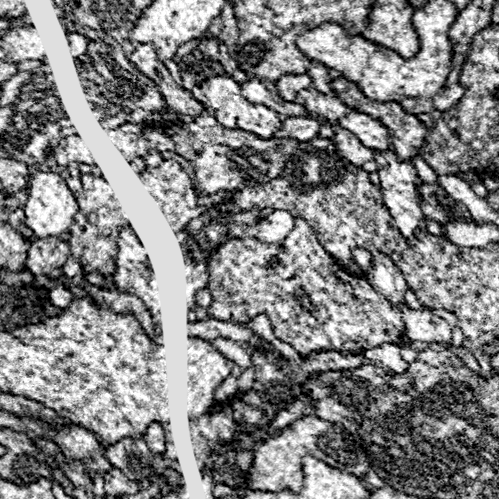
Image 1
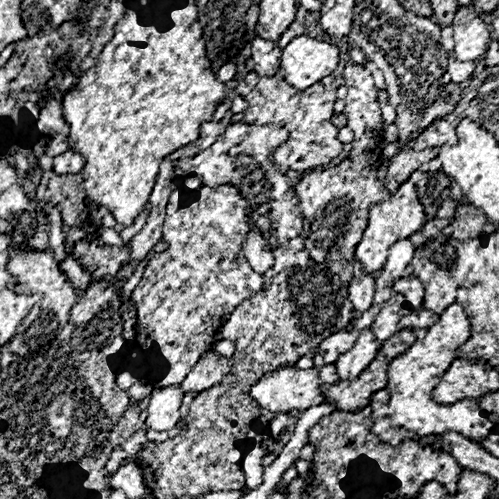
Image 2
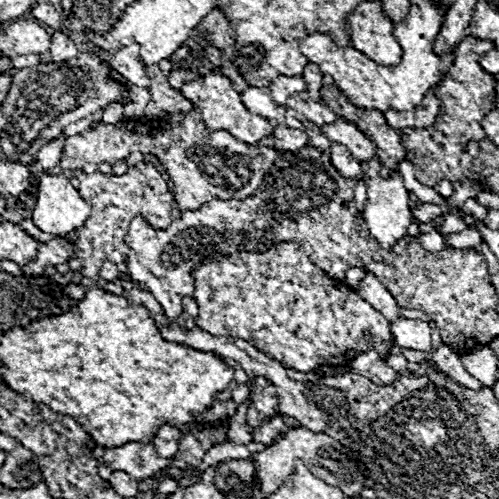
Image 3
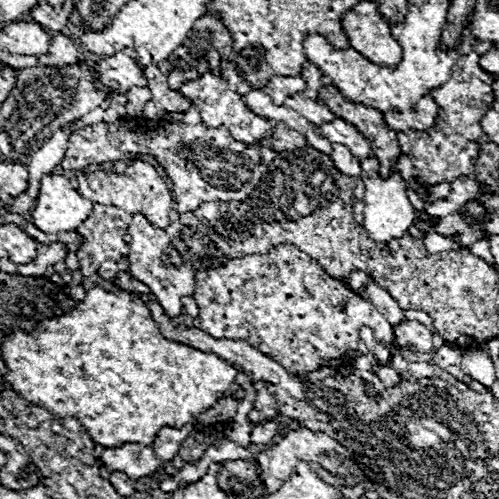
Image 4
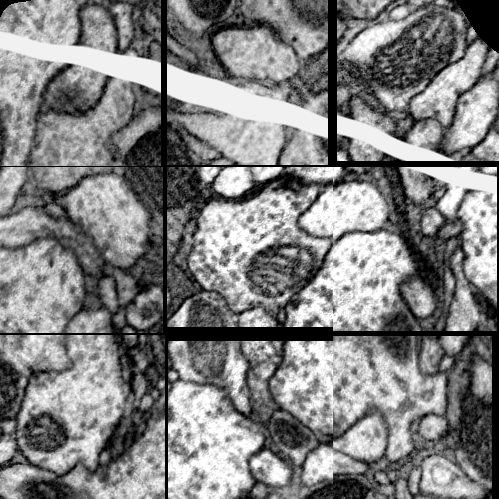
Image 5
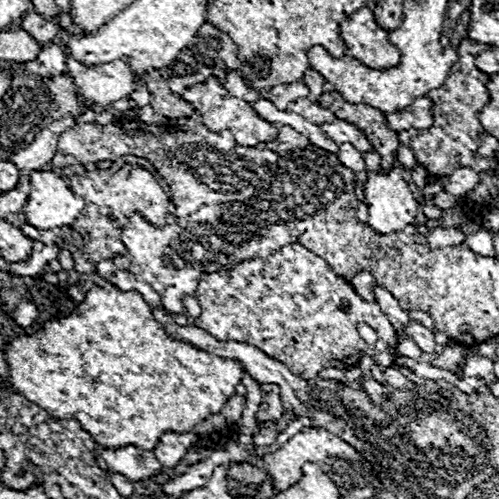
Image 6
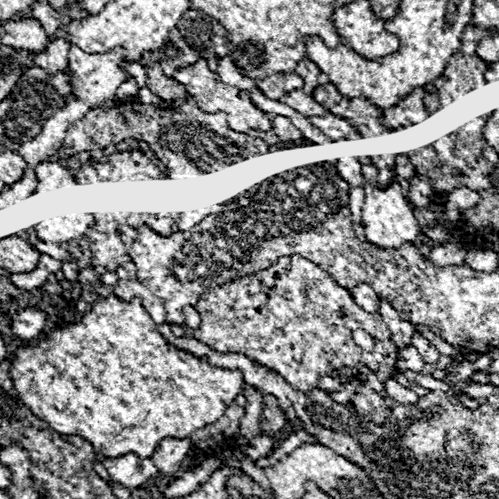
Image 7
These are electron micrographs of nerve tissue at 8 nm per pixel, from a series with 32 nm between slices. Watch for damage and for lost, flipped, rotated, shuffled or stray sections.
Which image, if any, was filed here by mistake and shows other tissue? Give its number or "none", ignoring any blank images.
5

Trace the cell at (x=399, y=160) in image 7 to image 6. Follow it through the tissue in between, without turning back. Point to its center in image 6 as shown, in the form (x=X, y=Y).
(x=405, y=156)

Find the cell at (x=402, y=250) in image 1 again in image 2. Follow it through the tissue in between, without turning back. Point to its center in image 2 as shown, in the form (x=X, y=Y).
(x=301, y=303)

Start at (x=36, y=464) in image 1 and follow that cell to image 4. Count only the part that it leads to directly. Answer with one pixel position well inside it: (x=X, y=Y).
(x=20, y=474)

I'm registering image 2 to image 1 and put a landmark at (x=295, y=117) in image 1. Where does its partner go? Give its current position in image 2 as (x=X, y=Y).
(x=374, y=289)

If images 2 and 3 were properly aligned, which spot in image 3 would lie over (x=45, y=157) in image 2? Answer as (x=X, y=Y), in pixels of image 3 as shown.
(x=160, y=464)

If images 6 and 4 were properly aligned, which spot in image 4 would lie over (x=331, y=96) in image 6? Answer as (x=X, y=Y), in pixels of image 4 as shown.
(x=328, y=91)

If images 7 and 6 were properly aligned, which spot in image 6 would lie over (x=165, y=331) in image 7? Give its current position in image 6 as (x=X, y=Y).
(x=164, y=319)

